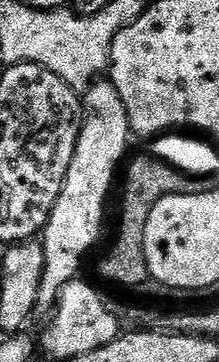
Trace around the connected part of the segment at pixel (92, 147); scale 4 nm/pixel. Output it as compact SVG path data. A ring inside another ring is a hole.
M100 78L90 84L82 93L83 129L77 142L77 150L73 154L73 162L69 162L69 174L65 178L65 186L61 190L61 198L57 198L57 206L53 206L53 214L47 227L41 233L41 243L45 254L45 274L41 278L41 290L37 294L36 313L44 318L54 313L59 303L59 295L71 280L80 275L79 267L87 256L87 251L99 240L103 232L103 211L107 208L107 195L111 192L111 183L115 180L115 171L124 163L123 155L127 152L127 143L133 140L129 114L125 110L125 102L121 102L121 94L117 94L117 86L110 79Z

